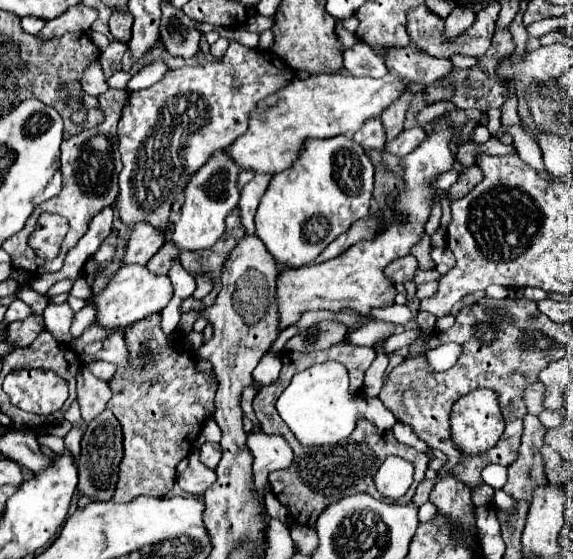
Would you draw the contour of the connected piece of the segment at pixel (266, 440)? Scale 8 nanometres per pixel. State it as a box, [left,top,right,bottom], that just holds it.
[246,432,294,494]

